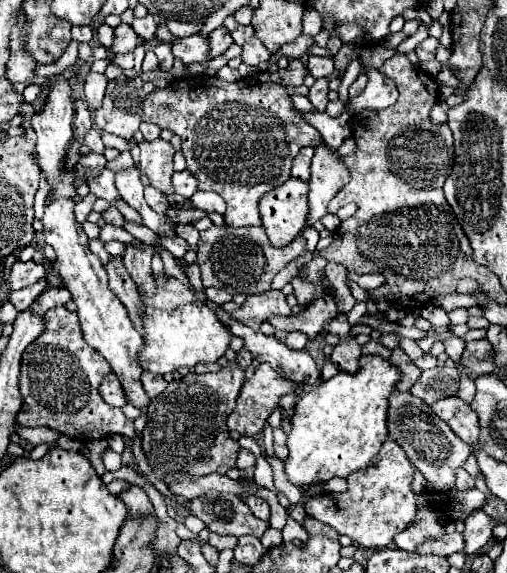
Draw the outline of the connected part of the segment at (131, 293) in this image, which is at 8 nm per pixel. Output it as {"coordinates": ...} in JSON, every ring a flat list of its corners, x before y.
{"coordinates":[[115,257,109,265,107,265,107,275,109,275,109,289,119,297,119,301,125,305,127,313,129,313,129,319,133,323,133,327,145,335,145,329,143,329,143,301,137,293,137,287,133,283,133,279,129,277,121,257]]}

